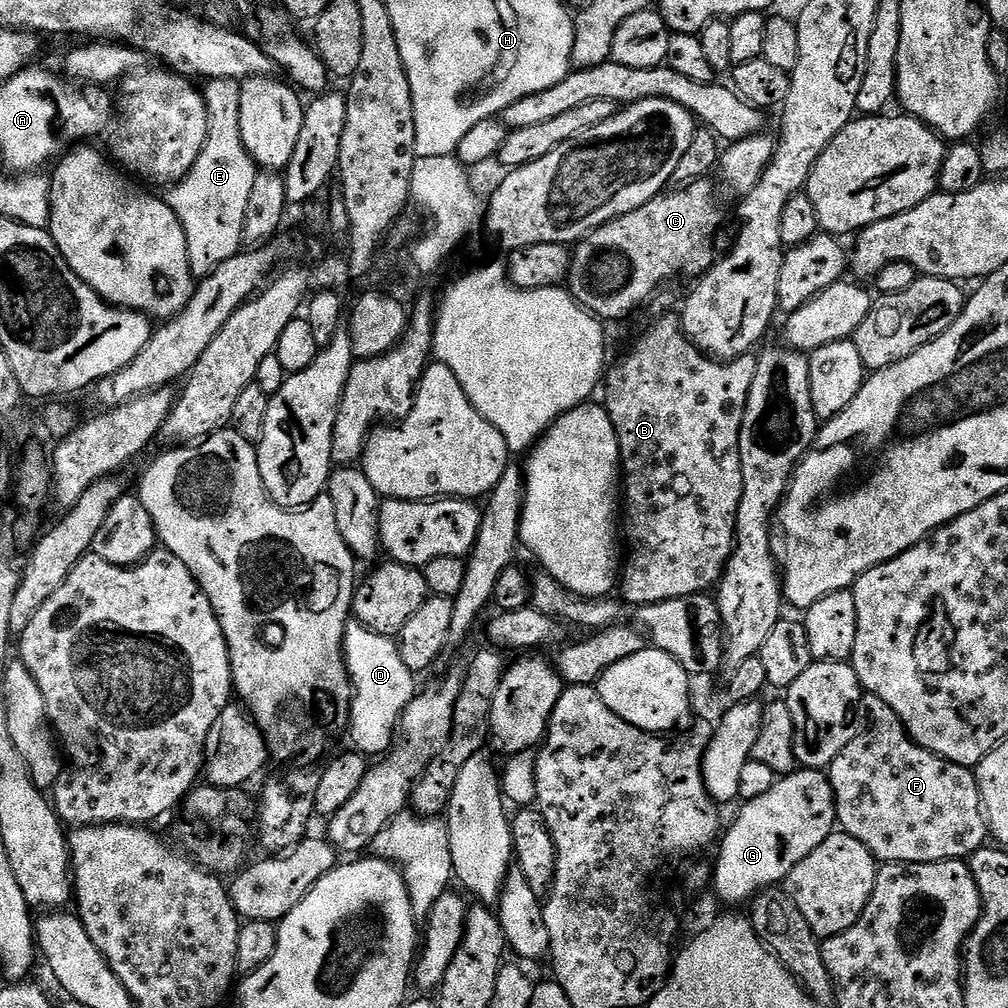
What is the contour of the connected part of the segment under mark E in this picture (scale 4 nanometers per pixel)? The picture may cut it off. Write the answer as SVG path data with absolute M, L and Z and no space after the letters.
M214 78L202 88L208 107L209 130L193 168L167 189L168 205L186 230L186 246L196 278L209 276L222 262L234 258L244 244L244 223L254 190L258 165L242 142L240 81Z

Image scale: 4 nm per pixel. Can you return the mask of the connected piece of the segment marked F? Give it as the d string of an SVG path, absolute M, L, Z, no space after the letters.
M873 699L870 708L870 719L867 721L864 731L858 734L858 738L854 738L854 742L850 742L850 746L846 746L846 750L842 750L842 754L838 754L838 758L834 758L832 767L827 769L826 772L828 781L832 784L832 793L836 799L837 825L846 834L858 838L858 842L862 842L862 846L866 846L866 850L870 850L870 854L876 857L877 861L886 864L929 864L930 862L942 862L943 860L971 858L979 848L985 847L990 836L988 818L984 814L984 803L980 797L980 787L976 781L975 771L971 768L964 768L961 764L950 762L938 754L918 746L913 742L911 736L905 732L904 724L898 718L898 714L894 714L894 710L890 710L890 706L886 706L886 702Z

